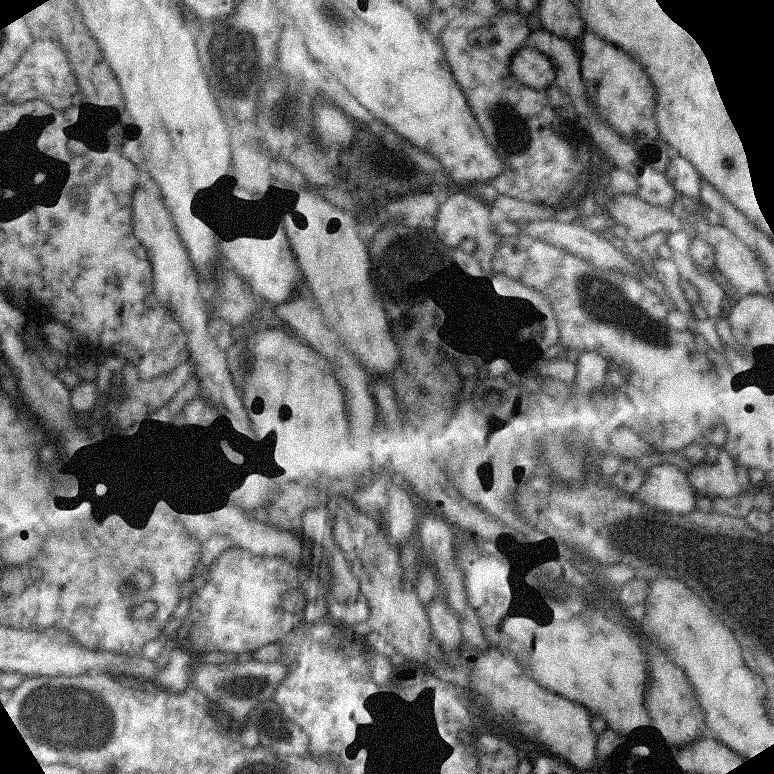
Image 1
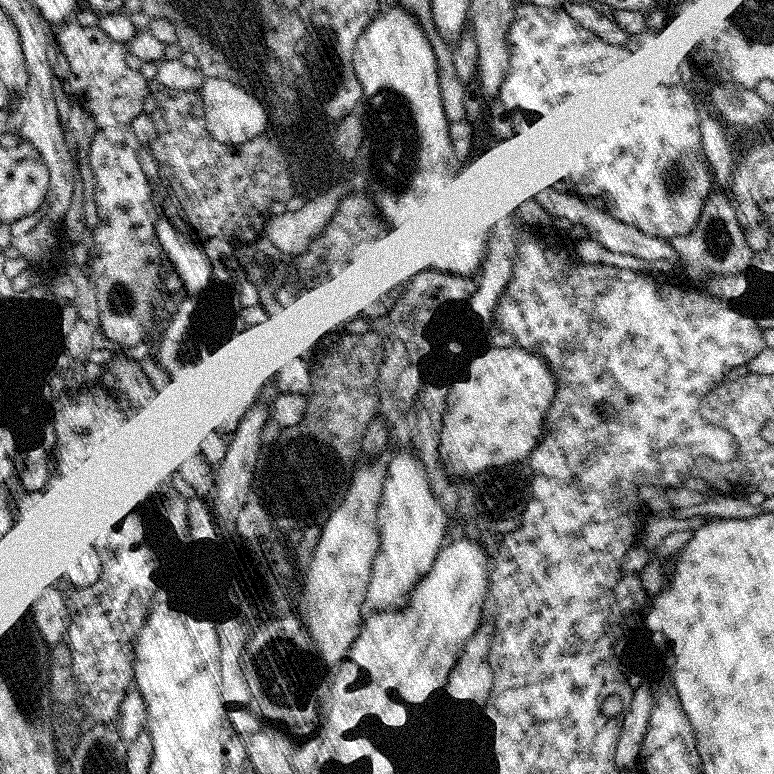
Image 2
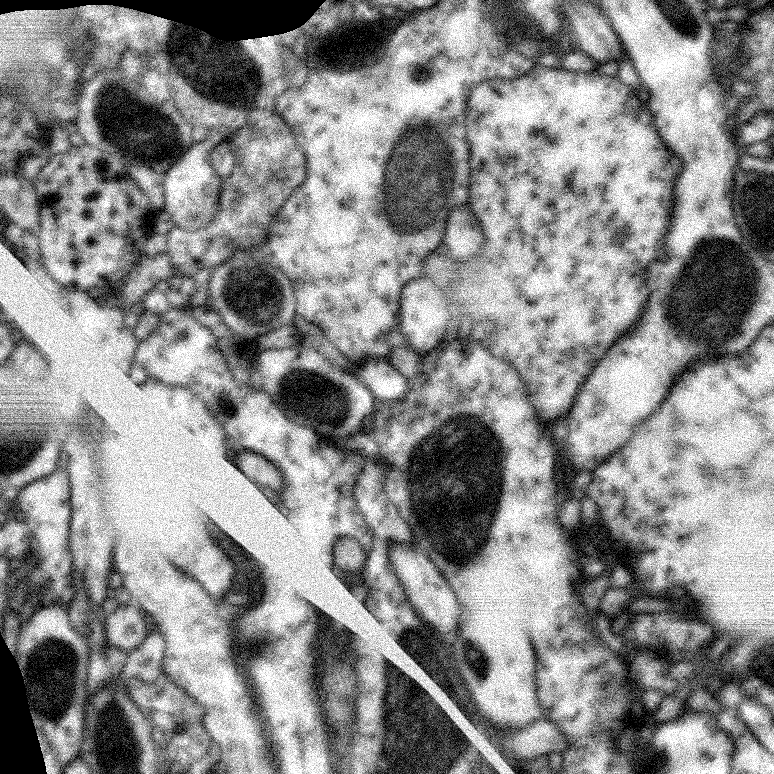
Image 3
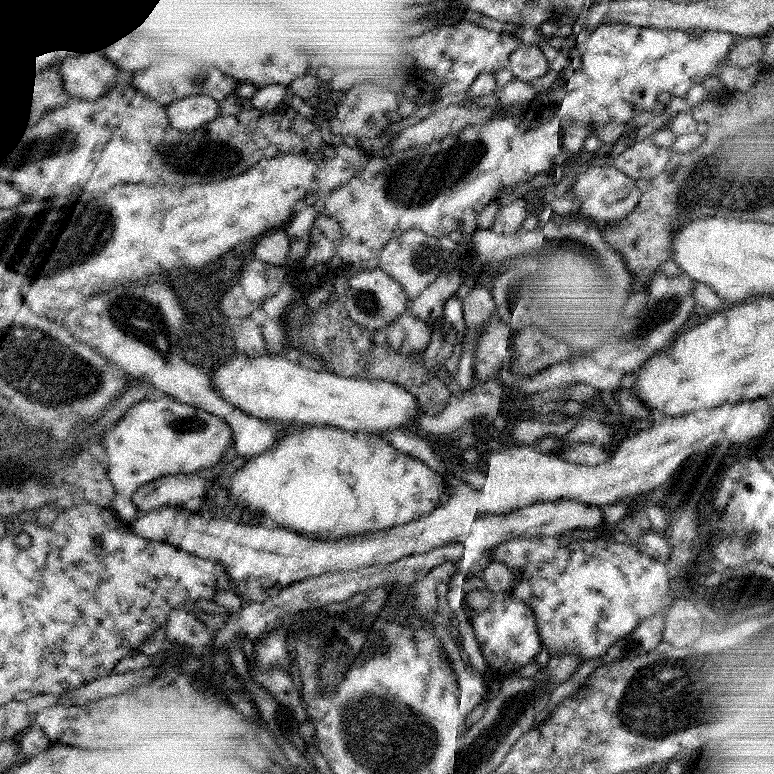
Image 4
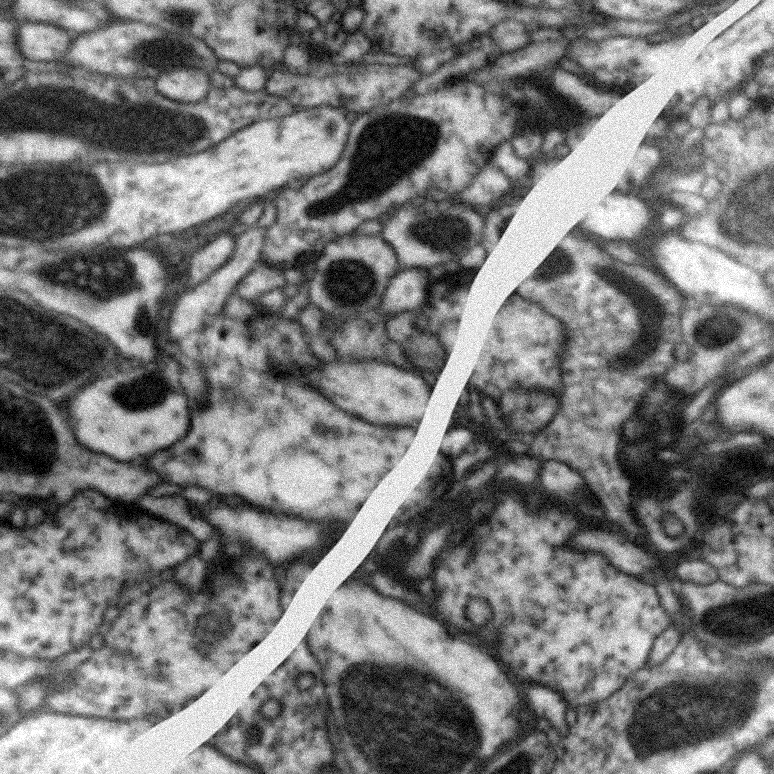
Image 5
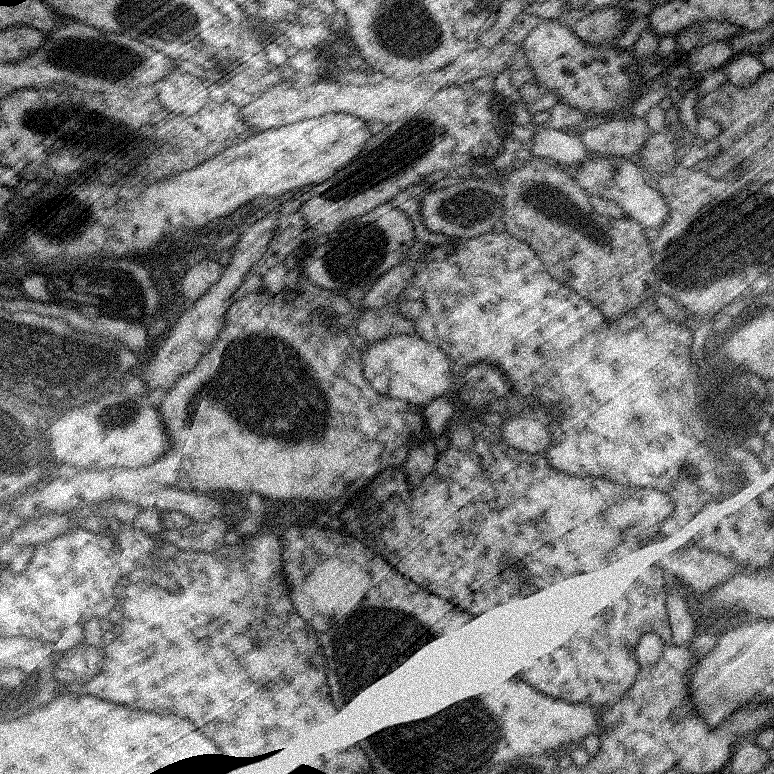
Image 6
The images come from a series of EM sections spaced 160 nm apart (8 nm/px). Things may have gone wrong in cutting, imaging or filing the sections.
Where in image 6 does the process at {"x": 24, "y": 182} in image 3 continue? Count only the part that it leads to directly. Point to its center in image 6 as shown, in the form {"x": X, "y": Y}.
{"x": 603, "y": 26}

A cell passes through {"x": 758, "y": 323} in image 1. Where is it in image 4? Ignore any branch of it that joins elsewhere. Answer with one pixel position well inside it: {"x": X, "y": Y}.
{"x": 529, "y": 64}

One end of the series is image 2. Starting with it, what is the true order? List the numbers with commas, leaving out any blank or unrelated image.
2, 1, 4, 5, 6, 3

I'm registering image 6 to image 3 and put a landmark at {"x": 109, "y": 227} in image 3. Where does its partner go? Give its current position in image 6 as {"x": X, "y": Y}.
{"x": 582, "y": 98}

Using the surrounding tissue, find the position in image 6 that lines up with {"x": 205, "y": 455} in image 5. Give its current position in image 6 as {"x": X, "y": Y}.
{"x": 218, "y": 436}

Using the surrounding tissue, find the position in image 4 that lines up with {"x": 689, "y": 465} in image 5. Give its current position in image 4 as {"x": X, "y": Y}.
{"x": 671, "y": 430}

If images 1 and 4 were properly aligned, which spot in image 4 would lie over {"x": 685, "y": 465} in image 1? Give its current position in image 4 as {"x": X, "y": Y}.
{"x": 610, "y": 164}

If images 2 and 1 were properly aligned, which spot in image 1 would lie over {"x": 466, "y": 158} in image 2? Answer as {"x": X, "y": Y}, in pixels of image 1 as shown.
{"x": 451, "y": 608}

